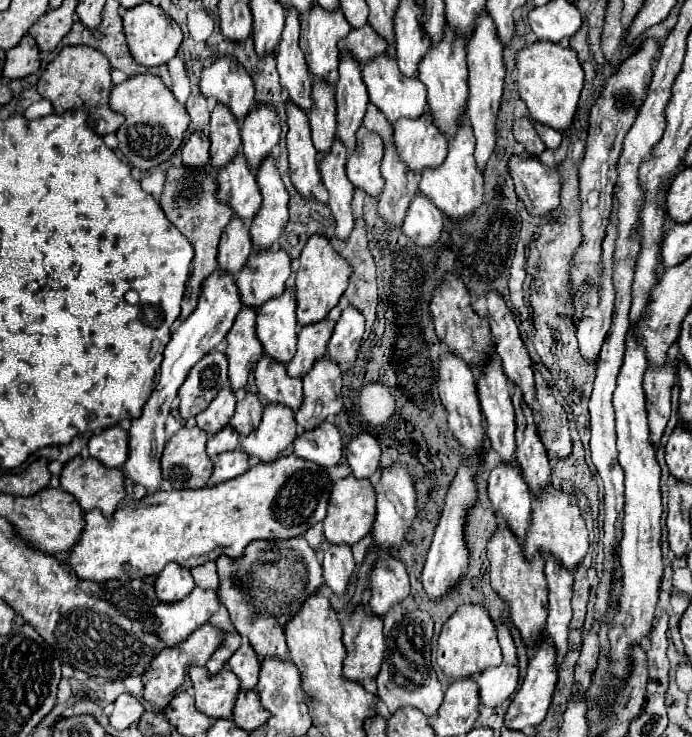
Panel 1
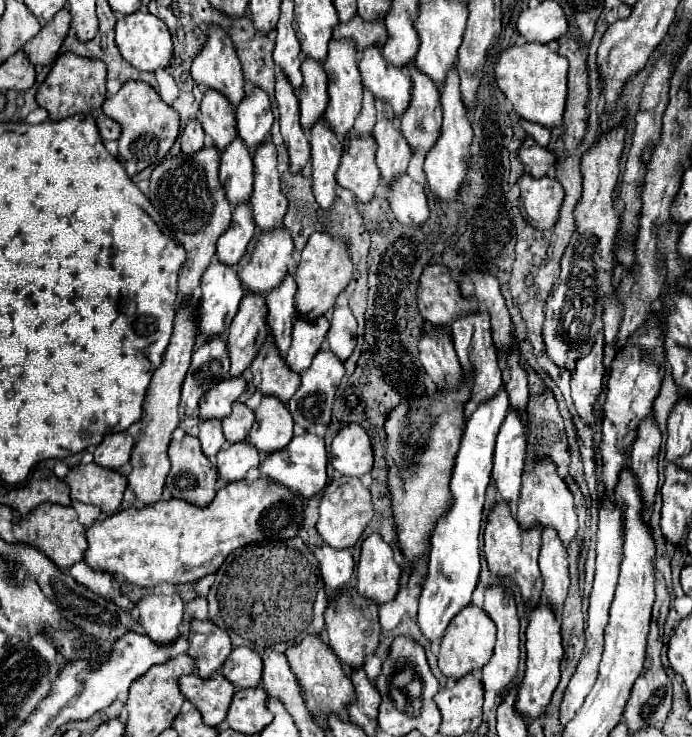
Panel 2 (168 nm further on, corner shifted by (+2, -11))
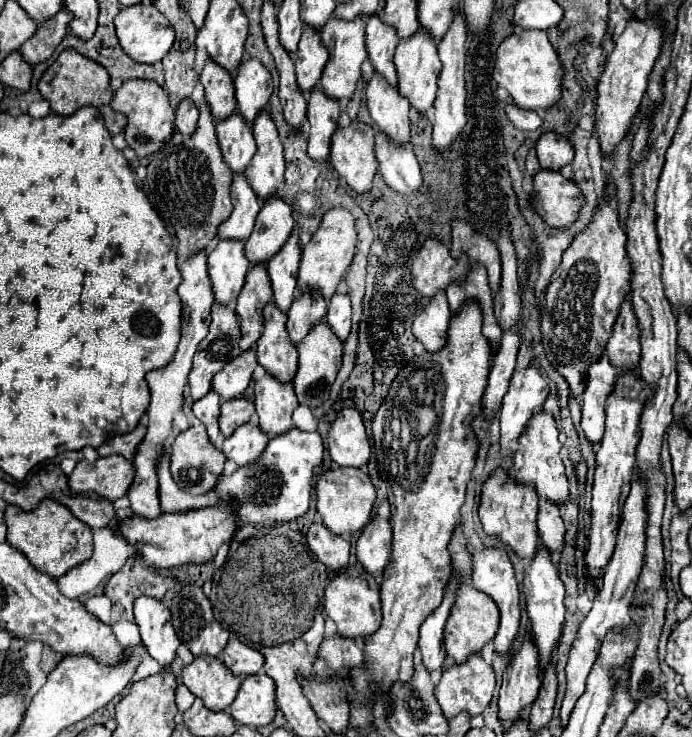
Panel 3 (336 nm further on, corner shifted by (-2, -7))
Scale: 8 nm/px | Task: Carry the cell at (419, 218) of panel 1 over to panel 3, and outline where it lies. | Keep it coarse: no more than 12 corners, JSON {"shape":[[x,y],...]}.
{"shape":[[376,131],[384,181],[402,195],[422,185],[414,151]]}

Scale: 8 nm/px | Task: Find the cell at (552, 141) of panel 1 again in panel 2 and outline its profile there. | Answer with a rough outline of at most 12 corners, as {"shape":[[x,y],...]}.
{"shape":[[520,121],[522,129],[540,145],[548,147],[550,129]]}

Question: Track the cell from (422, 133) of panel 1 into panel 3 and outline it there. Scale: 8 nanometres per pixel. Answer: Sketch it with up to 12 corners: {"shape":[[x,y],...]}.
{"shape":[[420,27],[400,39],[398,89],[420,113],[438,89],[436,43]]}

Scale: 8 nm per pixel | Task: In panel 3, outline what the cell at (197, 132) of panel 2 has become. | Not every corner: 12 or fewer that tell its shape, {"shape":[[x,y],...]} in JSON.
{"shape":[[182,99],[174,125],[186,137],[198,121],[198,109]]}

